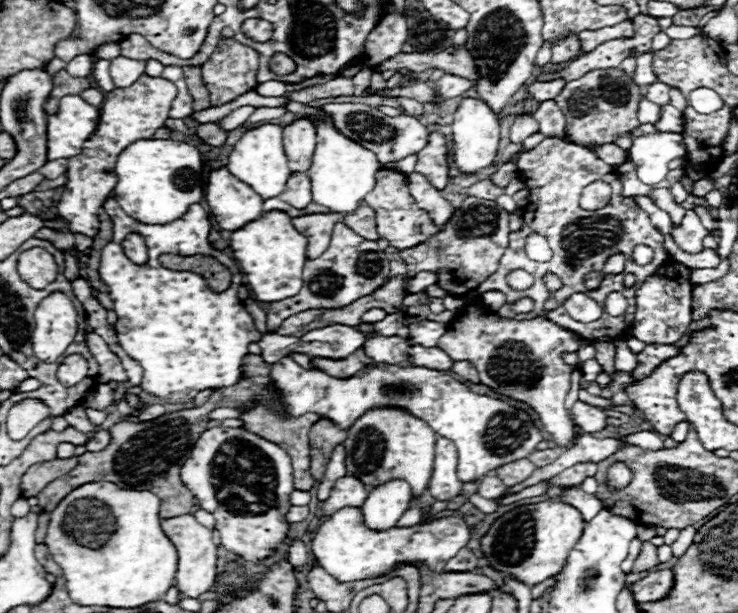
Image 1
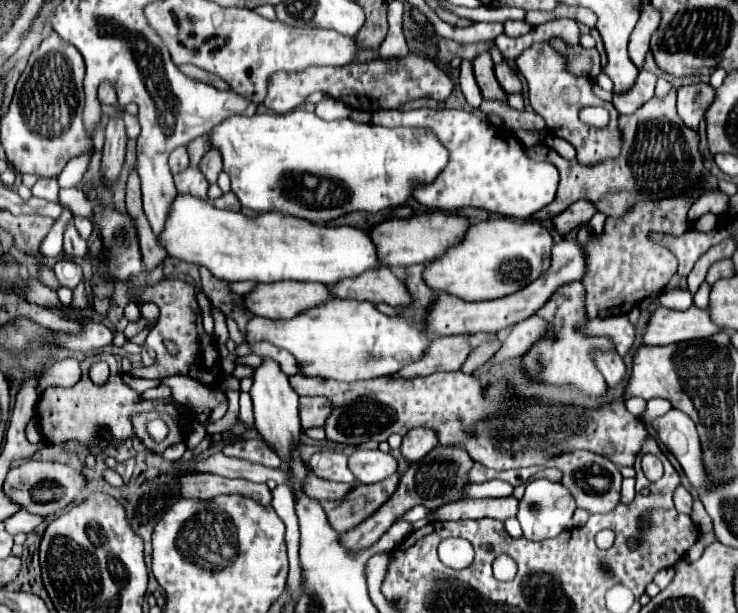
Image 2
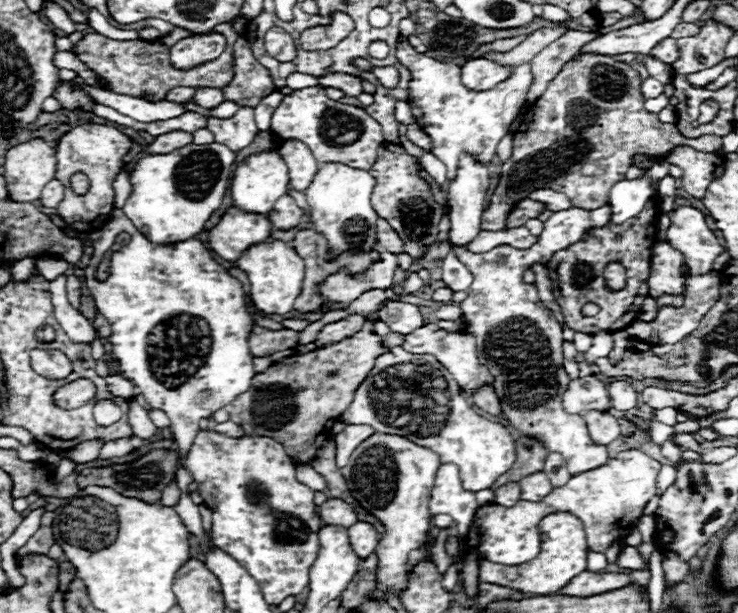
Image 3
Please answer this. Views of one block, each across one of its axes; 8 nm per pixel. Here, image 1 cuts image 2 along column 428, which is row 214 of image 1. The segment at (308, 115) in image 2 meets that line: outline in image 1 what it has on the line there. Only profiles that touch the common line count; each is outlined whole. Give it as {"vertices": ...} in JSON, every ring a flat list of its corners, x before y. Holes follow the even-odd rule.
{"vertices":[[138,140,120,152,116,160,118,184,114,198,132,218,146,224,172,222,180,218,190,204,204,196,202,188,202,158,198,148,178,140]]}

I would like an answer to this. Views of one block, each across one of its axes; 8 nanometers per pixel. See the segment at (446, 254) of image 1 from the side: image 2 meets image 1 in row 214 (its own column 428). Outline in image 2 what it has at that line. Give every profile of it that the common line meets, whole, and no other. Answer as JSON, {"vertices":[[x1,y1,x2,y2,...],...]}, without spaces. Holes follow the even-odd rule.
{"vertices":[[442,444,434,446,434,450,430,450,430,454,426,454,422,460,410,464,406,474,400,478,396,492,382,508,378,508,370,518,366,518,366,522,358,524,354,530,348,530,346,534,342,534,344,546,350,546,350,550,362,550,362,548,374,544,394,524,394,520,398,516,402,516,404,512,408,512,410,508,414,508,418,504,432,510,432,508,440,508,444,504,462,500,466,488,472,484,468,480,468,472,470,472,472,464,474,464,474,460,462,446,442,446]]}

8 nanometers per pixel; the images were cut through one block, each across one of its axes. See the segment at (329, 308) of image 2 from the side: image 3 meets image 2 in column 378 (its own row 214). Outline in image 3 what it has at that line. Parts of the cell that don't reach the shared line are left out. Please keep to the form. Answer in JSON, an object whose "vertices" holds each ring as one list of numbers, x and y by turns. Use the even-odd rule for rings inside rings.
{"vertices":[[324,162,318,168,318,174,306,188,306,200,312,210,312,224,314,228,324,234,332,248,336,250,360,250,370,252,376,244,376,220,378,214,370,204,372,190,376,180,366,170,350,168,340,162]]}

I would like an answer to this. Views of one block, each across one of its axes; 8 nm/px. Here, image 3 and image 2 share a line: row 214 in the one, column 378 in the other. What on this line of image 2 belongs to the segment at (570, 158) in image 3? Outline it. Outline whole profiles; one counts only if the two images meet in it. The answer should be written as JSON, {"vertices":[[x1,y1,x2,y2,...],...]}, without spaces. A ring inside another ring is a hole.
{"vertices":[[396,472,378,484,358,486,344,500,322,502,332,528,338,534,344,534,348,530,356,528,362,520,372,516,394,494,398,480,400,480,400,474]]}

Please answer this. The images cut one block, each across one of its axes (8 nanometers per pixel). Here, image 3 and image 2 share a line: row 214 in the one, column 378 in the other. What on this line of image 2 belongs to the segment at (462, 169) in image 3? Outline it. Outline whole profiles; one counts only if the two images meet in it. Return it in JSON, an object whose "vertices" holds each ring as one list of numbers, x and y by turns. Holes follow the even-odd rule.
{"vertices":[[358,448,358,450,354,450,354,452,350,454,348,466,350,466,352,474,356,476,356,480,358,480,360,484,374,484,374,482,380,482,380,480,388,478,390,474,394,474,396,468,398,468,398,464,396,464,396,460,394,460,392,454,384,454,382,450,362,450,362,448]]}

